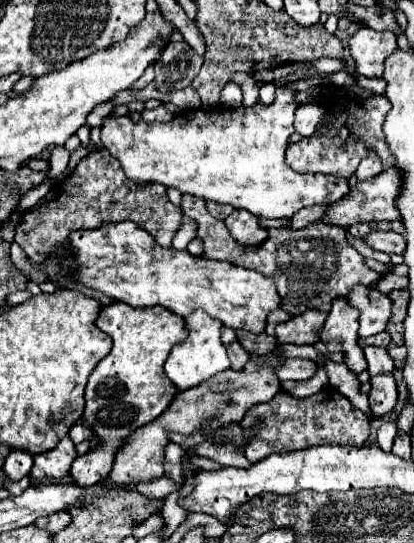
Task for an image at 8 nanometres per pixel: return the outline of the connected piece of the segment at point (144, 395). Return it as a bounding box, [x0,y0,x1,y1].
[72,302,184,488]

